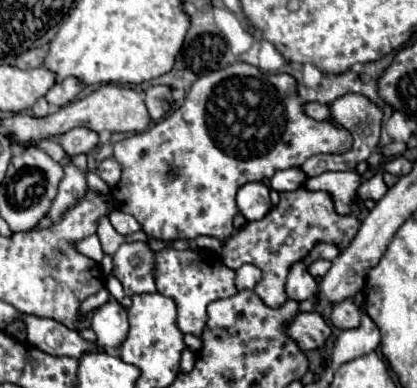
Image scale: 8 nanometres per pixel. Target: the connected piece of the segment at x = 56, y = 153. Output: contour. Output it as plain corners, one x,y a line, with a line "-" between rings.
40,139
36,145
40,145
42,149
48,149
50,151
50,157
52,159
56,159
56,161
60,161
62,165
64,165
64,161
68,161
68,155
64,153
64,149
60,149
60,143
58,141
48,141
48,139

